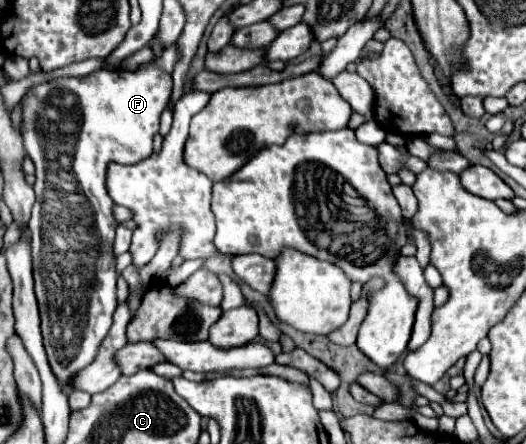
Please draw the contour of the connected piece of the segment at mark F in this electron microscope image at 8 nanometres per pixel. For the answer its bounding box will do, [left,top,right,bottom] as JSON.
[23,33,171,393]

